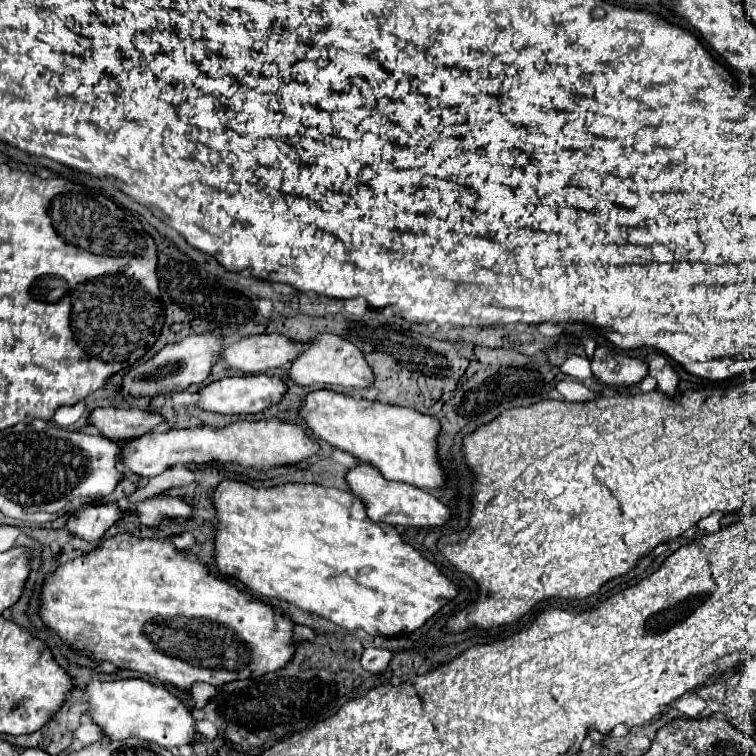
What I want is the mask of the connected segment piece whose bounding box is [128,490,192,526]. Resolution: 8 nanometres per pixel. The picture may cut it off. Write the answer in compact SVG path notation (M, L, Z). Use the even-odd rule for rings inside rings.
M170 490L164 498L128 504L128 510L136 510L144 526L158 526L164 518L188 518L192 514L190 506L180 498L178 490Z

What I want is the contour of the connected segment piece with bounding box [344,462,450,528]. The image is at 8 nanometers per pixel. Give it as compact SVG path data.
M362 462L354 464L352 468L348 468L344 478L346 478L348 490L362 500L370 520L386 522L386 524L392 524L392 526L428 528L428 526L442 526L450 518L448 508L438 498L434 498L432 494L428 494L422 488L416 488L412 484L390 482L380 472L376 472L376 468L368 466L368 464L362 464Z

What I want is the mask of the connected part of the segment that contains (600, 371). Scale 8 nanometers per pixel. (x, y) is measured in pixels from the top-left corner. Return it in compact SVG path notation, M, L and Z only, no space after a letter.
M598 346L592 356L592 374L602 384L630 386L640 382L648 374L648 364L608 346Z

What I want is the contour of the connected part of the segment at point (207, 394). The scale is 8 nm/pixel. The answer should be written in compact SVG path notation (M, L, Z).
M264 374L226 376L222 380L210 382L208 386L202 386L198 390L198 404L196 406L200 410L218 412L218 414L256 414L256 412L262 412L268 406L276 404L284 392L286 392L286 386L278 376L274 376L274 378L268 378Z

